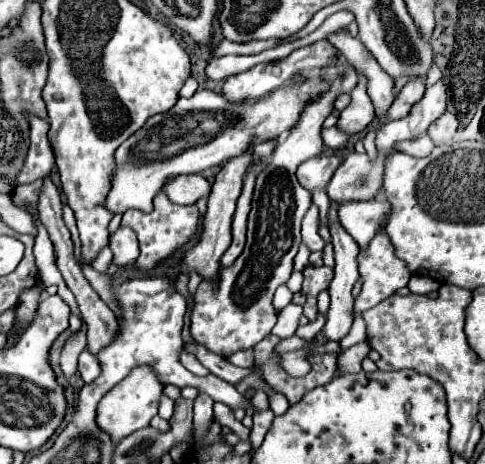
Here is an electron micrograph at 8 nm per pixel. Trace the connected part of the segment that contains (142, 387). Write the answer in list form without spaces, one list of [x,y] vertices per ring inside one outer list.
[[[135,367],[129,377],[125,377],[115,389],[111,389],[97,409],[97,423],[99,427],[113,437],[113,441],[119,441],[143,427],[149,425],[149,421],[157,415],[159,399],[163,397],[163,383],[157,379],[157,373],[145,367]]]

